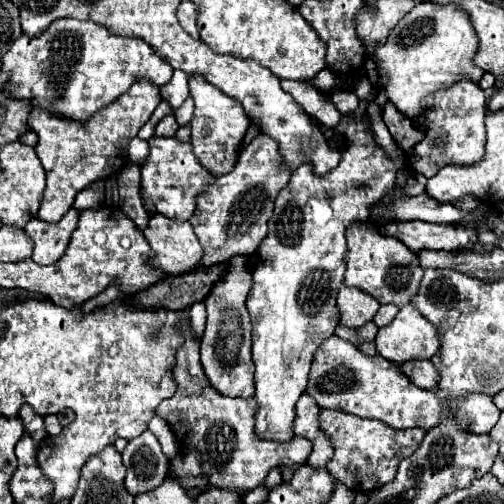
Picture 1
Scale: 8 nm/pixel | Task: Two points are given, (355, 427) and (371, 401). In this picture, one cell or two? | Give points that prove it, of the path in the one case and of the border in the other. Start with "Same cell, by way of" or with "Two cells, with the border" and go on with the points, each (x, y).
Two cells, with the border (321, 409), (342, 410), (342, 412), (355, 414), (360, 418), (376, 419), (396, 430), (420, 427), (426, 431)

